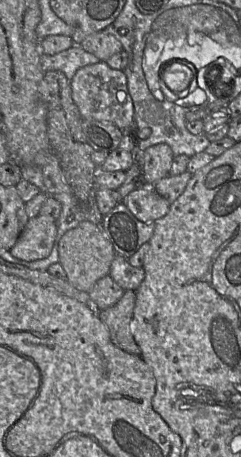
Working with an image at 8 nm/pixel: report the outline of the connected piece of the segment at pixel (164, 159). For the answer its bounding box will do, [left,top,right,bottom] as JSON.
[118,143,173,200]

